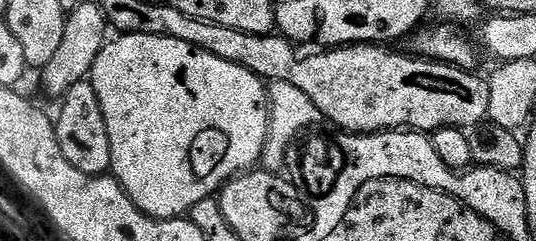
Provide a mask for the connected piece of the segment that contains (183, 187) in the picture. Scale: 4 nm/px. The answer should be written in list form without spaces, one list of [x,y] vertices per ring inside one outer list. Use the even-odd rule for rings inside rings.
[[[124,33],[114,38],[116,41],[108,40],[103,46],[103,50],[97,55],[97,59],[91,68],[90,82],[93,91],[97,91],[97,99],[101,103],[101,111],[105,115],[105,127],[109,127],[109,147],[111,148],[111,167],[110,172],[113,174],[119,186],[123,188],[128,199],[132,201],[142,213],[146,213],[149,217],[154,217],[160,221],[169,221],[172,219],[182,218],[184,215],[190,214],[191,208],[197,203],[201,203],[201,199],[206,197],[215,197],[219,190],[231,180],[232,177],[238,177],[240,173],[254,170],[260,164],[263,156],[263,148],[267,142],[267,132],[269,131],[269,123],[271,122],[271,114],[267,103],[268,86],[262,77],[253,75],[253,71],[249,71],[245,67],[237,67],[237,63],[225,63],[225,59],[217,59],[217,55],[209,55],[209,51],[201,51],[197,47],[193,47],[189,43],[181,43],[177,39],[169,39],[161,35],[133,35],[132,33]]]

